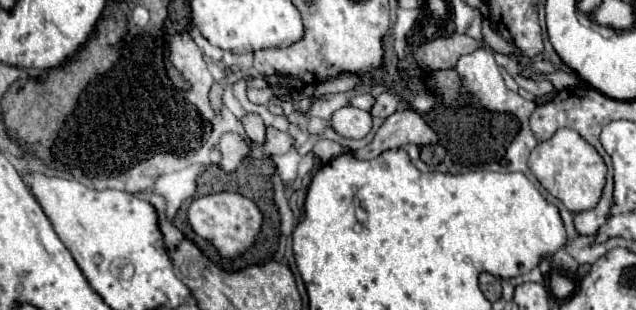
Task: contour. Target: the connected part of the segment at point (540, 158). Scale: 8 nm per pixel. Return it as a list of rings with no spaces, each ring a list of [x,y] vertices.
[[[560,128],[554,132],[550,140],[538,142],[538,146],[532,150],[528,166],[532,174],[538,178],[538,182],[562,204],[578,214],[582,210],[590,210],[594,202],[602,196],[604,178],[606,178],[606,164],[602,156],[596,152],[594,146],[590,146],[576,130],[572,128]]]

